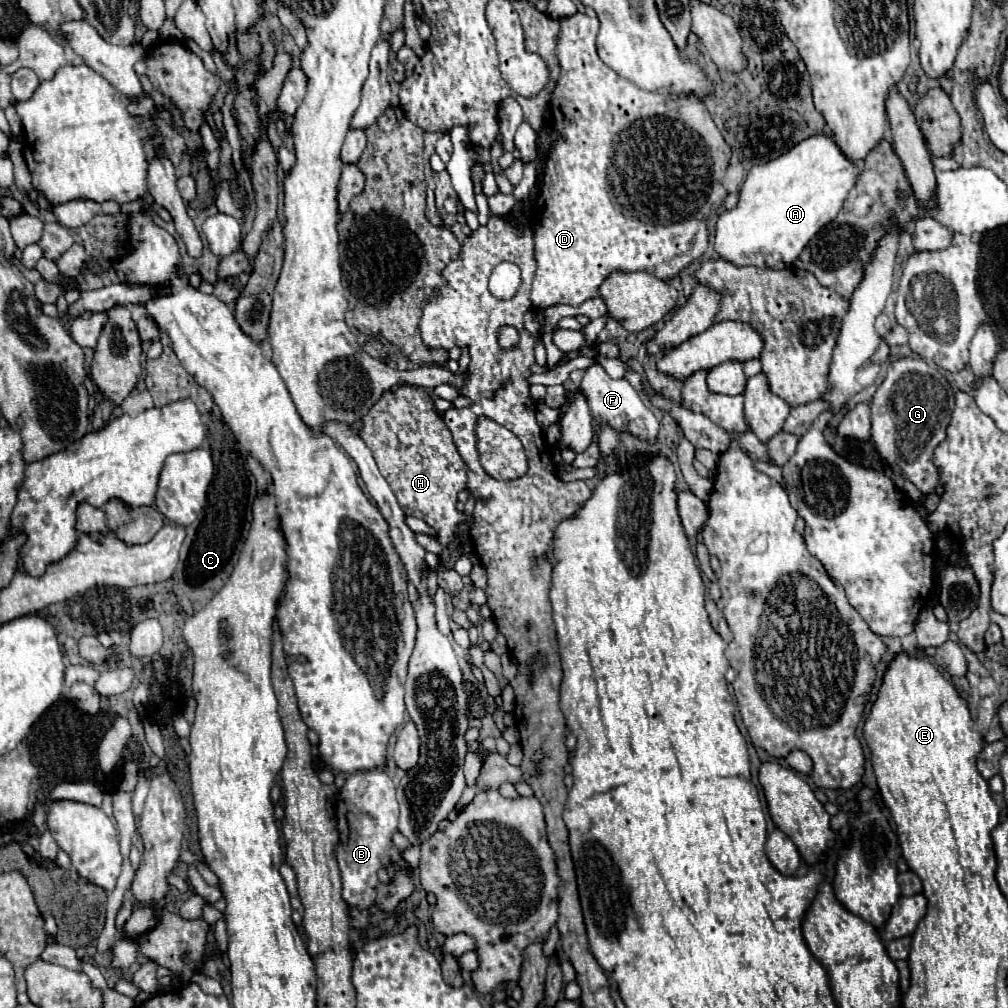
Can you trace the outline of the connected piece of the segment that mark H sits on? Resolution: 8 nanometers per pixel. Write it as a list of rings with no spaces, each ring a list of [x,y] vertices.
[[[399,386],[395,392],[385,392],[363,418],[359,436],[371,448],[403,512],[433,526],[437,540],[447,546],[455,538],[457,524],[471,524],[471,518],[455,508],[457,494],[467,488],[467,464],[459,456],[449,428],[433,410],[431,402],[433,398],[415,386]]]

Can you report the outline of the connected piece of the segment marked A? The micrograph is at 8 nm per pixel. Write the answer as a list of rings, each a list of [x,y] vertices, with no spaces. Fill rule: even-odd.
[[[809,136],[787,154],[749,170],[739,204],[717,220],[715,250],[735,266],[789,268],[807,242],[837,216],[857,176],[859,164],[843,156],[833,136]]]

